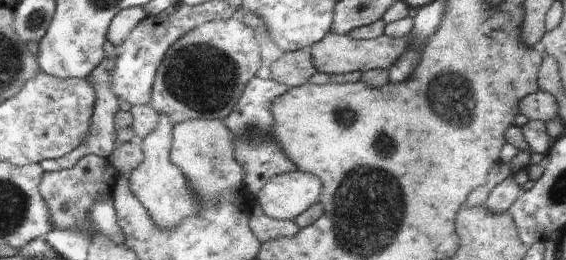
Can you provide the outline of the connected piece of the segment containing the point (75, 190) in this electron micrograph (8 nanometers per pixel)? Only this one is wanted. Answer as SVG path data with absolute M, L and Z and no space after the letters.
M86 154L72 167L57 172L44 172L40 192L49 206L49 220L59 230L89 233L89 215L97 202L112 199L112 191L119 180L117 169L108 159Z

